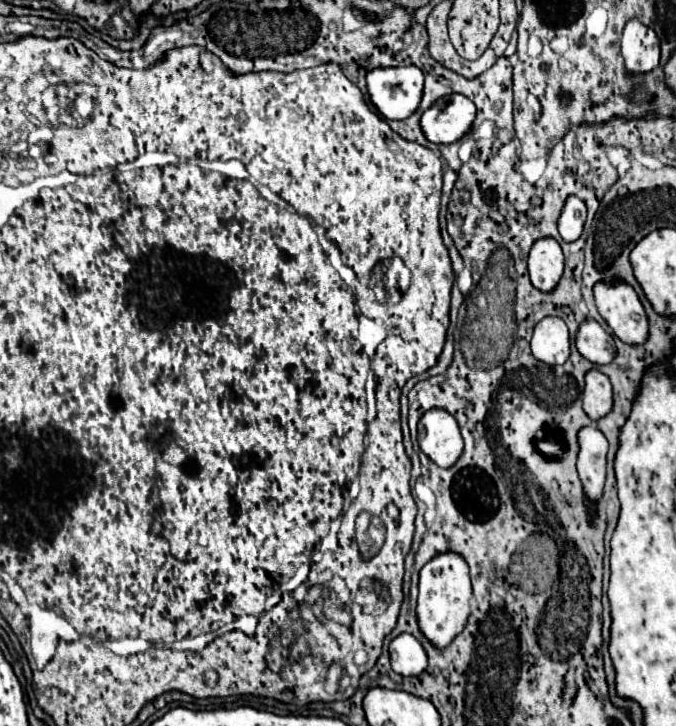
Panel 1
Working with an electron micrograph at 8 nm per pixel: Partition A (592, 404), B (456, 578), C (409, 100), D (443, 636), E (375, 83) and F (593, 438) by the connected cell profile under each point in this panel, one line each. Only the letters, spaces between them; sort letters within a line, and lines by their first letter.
A
B D
C E
F

